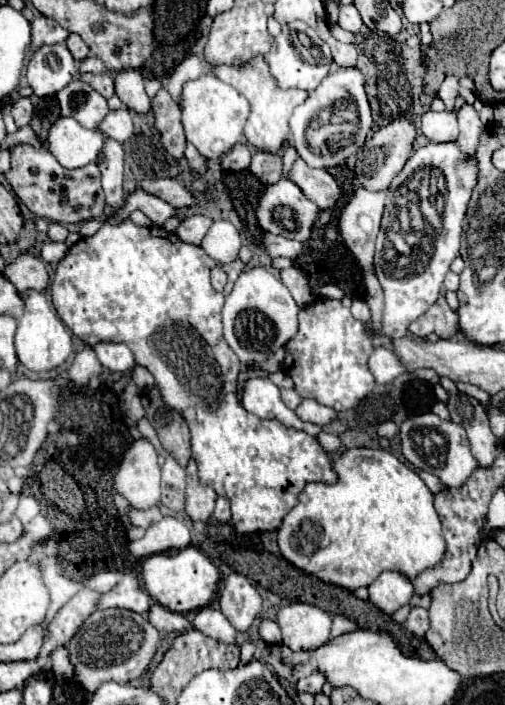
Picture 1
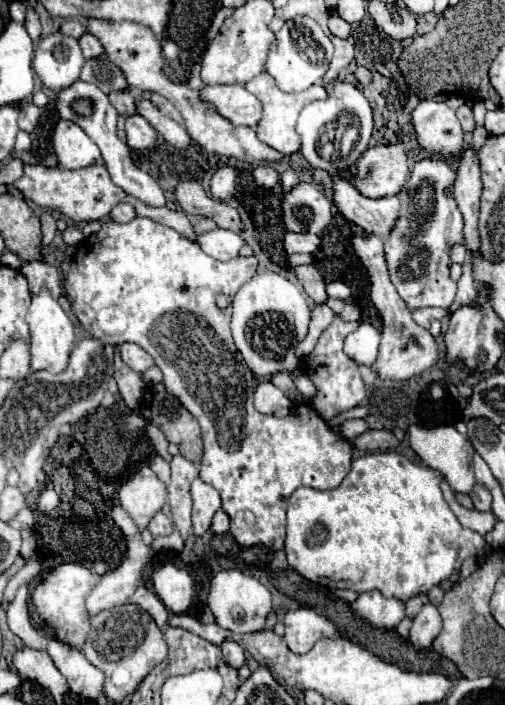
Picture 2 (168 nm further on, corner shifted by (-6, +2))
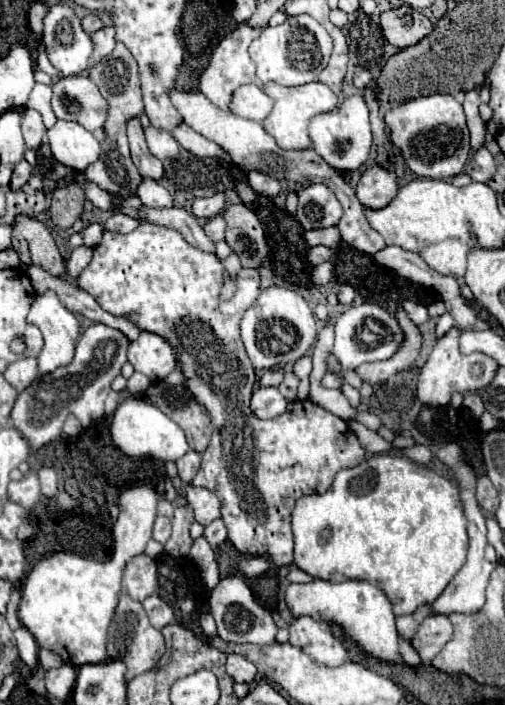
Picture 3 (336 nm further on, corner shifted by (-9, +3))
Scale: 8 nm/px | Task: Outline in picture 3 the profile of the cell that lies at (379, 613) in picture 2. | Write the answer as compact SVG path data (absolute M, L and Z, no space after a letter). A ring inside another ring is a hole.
M314 579L310 583L290 583L286 589L286 605L294 617L310 615L322 623L336 623L342 627L344 635L362 647L362 653L384 661L384 663L402 663L398 651L398 633L396 617L386 593L366 581L326 581Z

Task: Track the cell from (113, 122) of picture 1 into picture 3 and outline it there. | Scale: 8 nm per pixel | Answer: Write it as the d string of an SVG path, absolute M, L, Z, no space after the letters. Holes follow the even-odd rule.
M148 127L146 131L146 143L150 147L150 153L154 157L158 157L160 161L176 161L180 155L180 143L176 143L176 139L172 137L172 133L164 131L164 129L156 129L156 127Z

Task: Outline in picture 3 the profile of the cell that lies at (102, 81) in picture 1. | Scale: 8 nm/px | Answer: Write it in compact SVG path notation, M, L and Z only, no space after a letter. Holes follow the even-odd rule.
M140 119L128 121L128 141L130 141L130 151L132 151L132 161L134 161L136 169L140 171L140 175L146 179L154 179L154 181L162 179L162 175L164 175L162 161L156 159L148 151L144 131L140 127Z

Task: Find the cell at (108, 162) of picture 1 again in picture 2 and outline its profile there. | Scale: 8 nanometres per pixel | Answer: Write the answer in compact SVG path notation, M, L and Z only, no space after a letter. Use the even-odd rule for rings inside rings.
M119 202L119 204L111 210L111 218L113 218L115 222L129 222L129 220L133 220L135 216L137 216L135 206L129 204L129 202Z

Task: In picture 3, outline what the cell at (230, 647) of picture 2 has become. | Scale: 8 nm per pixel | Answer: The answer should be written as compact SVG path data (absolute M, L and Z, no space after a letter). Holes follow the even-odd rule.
M230 653L228 661L226 661L226 673L236 681L236 683L252 683L256 681L256 667L244 657L244 655L236 655Z

